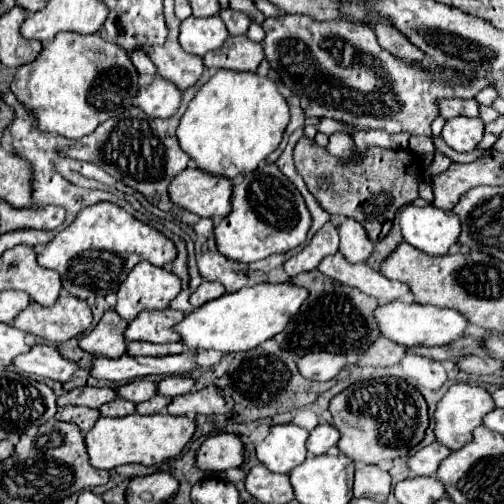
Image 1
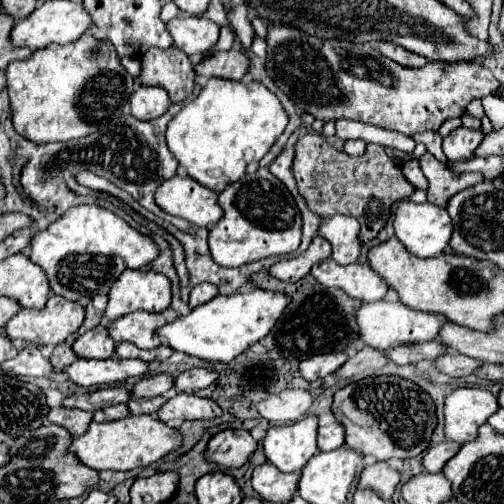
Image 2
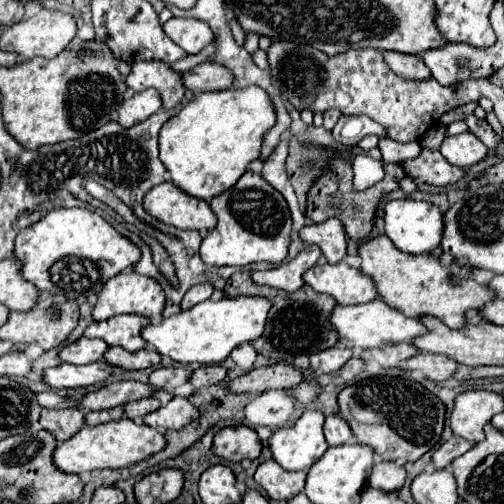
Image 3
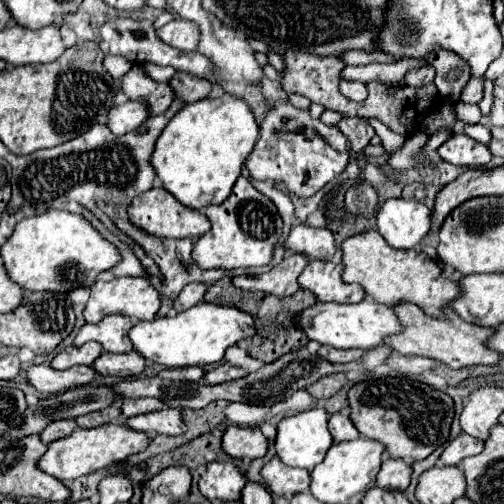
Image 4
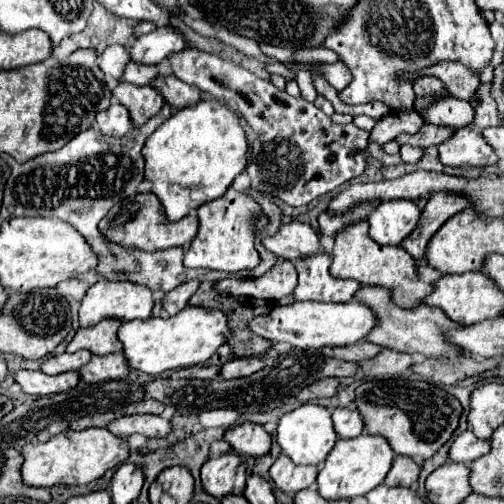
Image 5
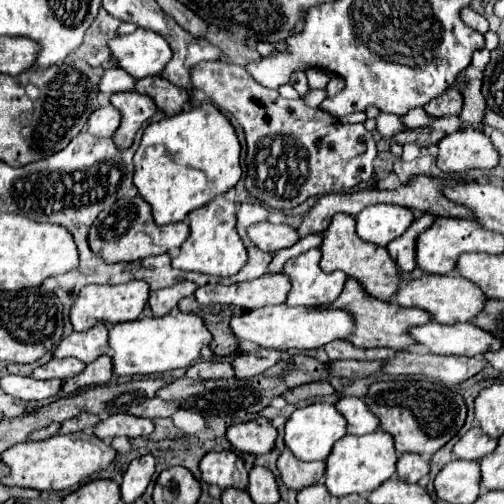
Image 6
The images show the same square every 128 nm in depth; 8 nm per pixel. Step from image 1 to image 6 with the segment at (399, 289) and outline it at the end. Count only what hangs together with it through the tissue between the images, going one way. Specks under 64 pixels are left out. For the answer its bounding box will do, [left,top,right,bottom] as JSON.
[284,248,344,306]

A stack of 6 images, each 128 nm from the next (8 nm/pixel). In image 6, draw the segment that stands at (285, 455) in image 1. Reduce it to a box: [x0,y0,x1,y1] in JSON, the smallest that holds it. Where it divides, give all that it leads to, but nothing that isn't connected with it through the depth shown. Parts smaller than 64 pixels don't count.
[284,402,346,462]

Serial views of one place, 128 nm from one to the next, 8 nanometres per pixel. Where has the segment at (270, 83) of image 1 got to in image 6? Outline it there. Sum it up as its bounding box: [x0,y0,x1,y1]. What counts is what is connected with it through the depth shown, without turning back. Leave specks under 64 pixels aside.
[134,104,242,226]

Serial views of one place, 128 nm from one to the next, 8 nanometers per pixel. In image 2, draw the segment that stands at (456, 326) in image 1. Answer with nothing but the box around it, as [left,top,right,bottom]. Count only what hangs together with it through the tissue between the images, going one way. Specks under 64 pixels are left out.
[356,300,446,350]

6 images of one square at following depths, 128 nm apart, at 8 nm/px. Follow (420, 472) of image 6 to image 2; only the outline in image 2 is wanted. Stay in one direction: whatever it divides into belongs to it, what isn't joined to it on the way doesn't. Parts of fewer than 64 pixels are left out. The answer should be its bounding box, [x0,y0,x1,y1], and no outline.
[358,462,400,500]

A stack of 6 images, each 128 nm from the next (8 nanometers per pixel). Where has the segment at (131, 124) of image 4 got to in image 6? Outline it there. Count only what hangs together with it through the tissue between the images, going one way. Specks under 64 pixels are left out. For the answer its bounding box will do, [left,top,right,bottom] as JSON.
[88,104,120,138]

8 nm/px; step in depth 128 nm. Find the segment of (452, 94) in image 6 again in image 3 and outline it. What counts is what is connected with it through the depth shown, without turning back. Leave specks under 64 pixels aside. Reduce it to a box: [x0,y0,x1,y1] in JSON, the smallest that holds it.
[384,52,430,80]

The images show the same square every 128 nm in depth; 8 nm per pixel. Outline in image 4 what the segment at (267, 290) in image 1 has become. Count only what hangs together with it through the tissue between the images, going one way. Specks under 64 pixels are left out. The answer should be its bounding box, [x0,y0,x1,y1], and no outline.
[128,302,254,368]

